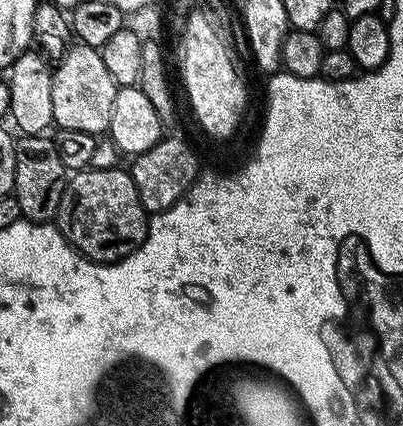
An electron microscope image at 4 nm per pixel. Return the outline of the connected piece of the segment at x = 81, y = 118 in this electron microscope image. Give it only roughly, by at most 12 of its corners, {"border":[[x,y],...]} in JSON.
{"border":[[75,43],[51,74],[54,124],[106,134],[117,86]]}

